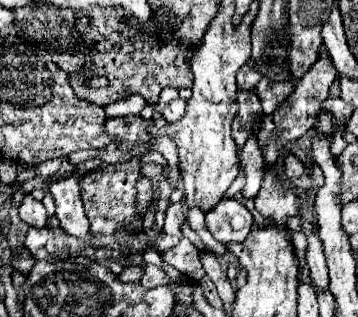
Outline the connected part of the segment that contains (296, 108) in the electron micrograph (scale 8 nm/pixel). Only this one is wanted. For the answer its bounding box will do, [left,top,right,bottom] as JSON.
[258,51,338,165]

